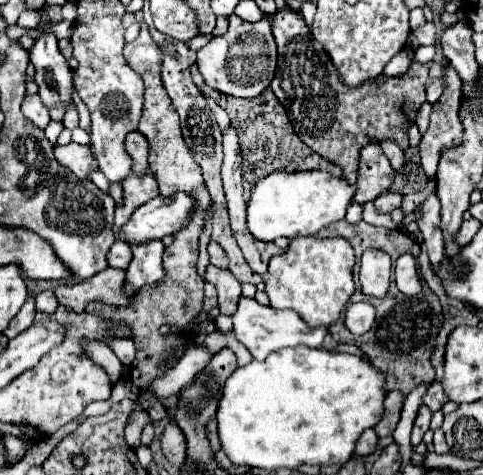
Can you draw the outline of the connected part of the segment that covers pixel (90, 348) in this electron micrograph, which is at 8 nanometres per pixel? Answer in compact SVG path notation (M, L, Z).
M89 342L87 344L87 354L91 354L91 358L95 358L95 362L99 362L105 372L111 378L111 384L115 386L123 374L123 364L119 362L119 358L115 356L115 352L107 346L107 344L99 344L99 342Z

